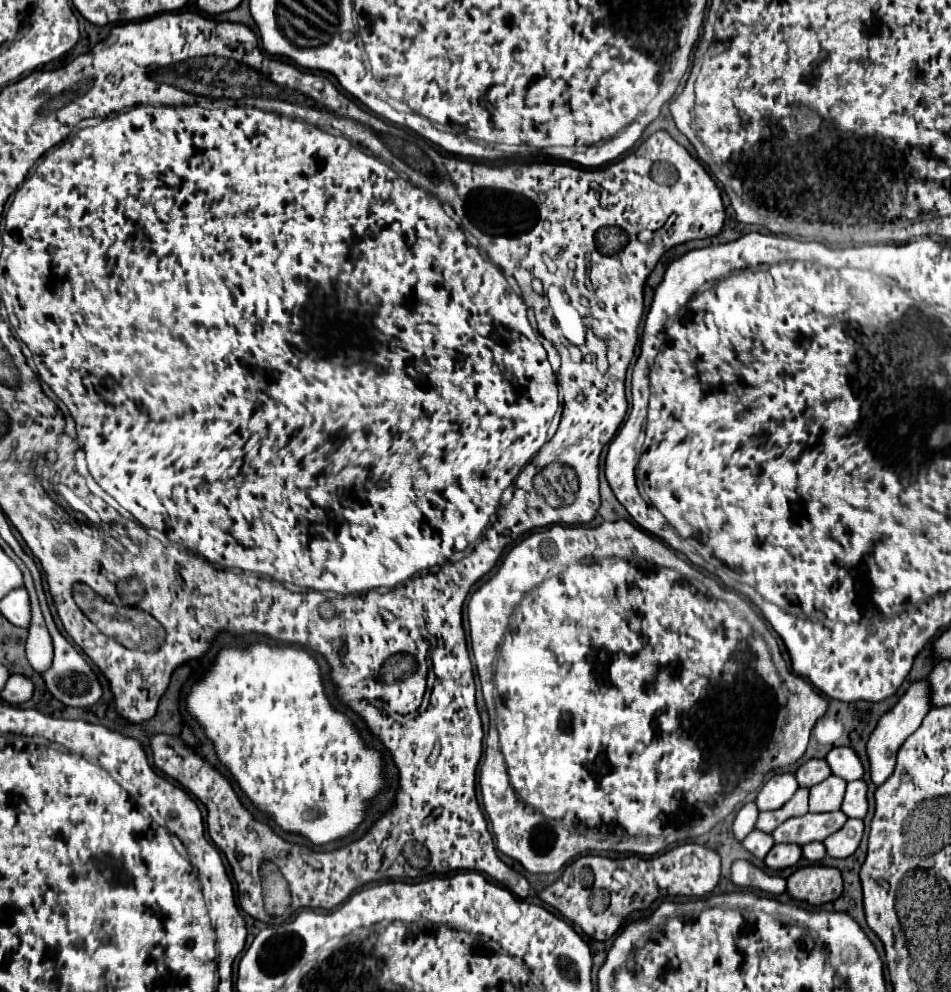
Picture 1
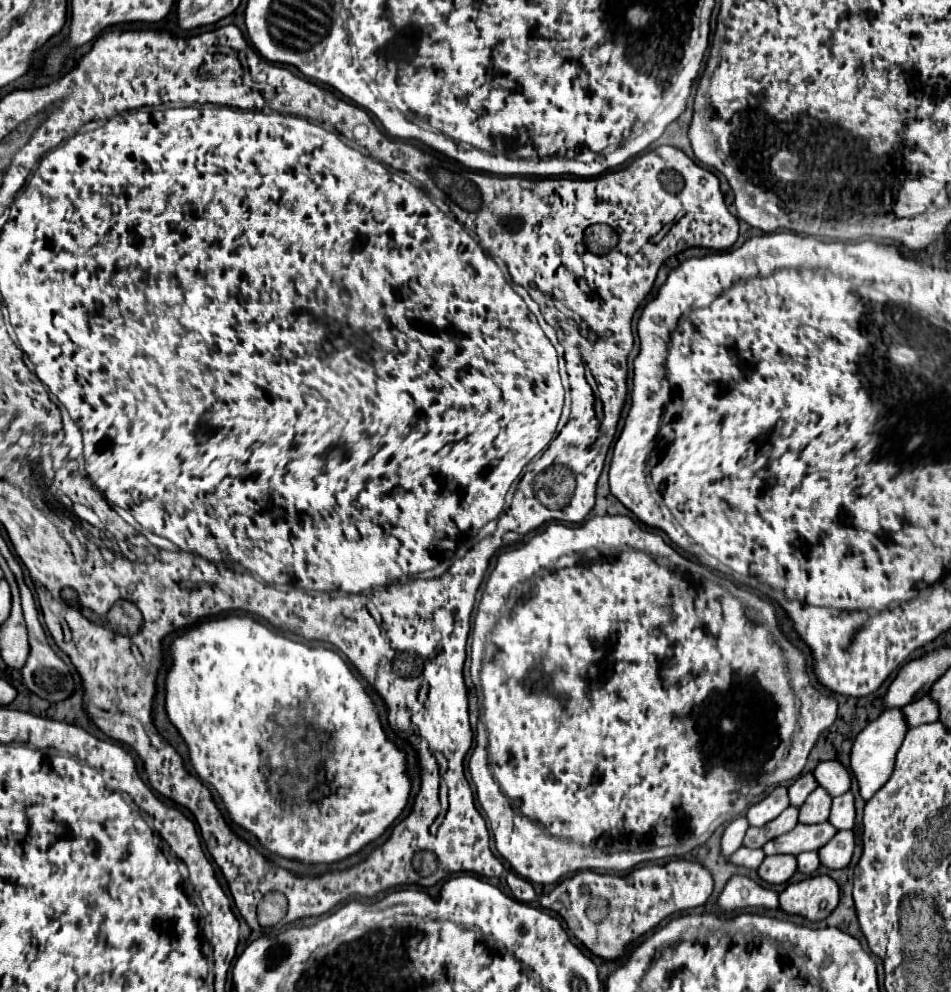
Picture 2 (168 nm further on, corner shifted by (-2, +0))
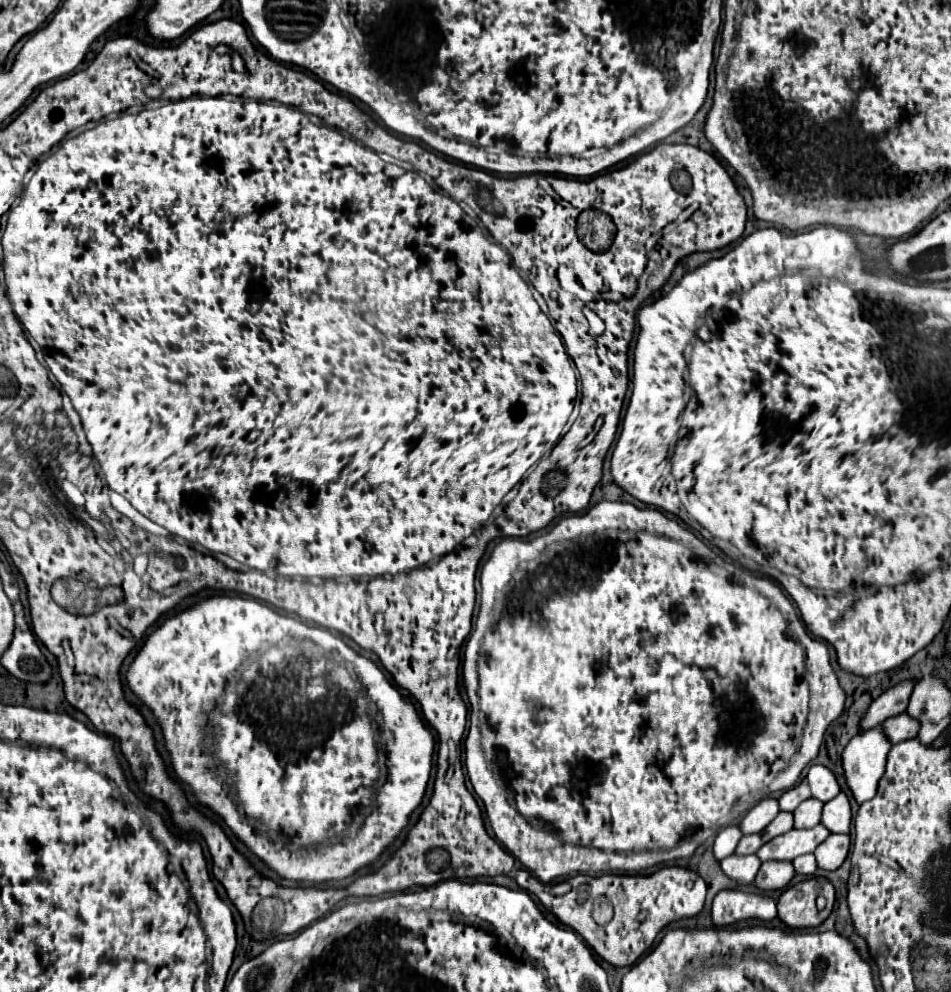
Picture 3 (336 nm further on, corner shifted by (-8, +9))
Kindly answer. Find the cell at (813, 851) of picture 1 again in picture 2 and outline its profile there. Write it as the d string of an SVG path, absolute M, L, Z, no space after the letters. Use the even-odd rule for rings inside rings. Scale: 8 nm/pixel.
M811 852L811 854L799 854L797 856L797 870L803 874L813 874L819 868L819 854Z

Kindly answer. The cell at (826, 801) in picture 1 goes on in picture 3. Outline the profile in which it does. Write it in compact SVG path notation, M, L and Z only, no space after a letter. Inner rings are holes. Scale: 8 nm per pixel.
M817 799L803 801L803 803L793 811L793 817L795 817L793 827L795 827L795 829L811 829L811 827L815 827L815 825L821 821L821 807L823 807L823 803L817 801Z

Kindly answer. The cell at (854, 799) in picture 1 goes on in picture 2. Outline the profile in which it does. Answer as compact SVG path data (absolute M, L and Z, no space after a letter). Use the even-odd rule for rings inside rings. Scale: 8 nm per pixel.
M847 792L839 798L833 798L829 822L837 830L851 830L855 826L855 798L853 798L853 792Z

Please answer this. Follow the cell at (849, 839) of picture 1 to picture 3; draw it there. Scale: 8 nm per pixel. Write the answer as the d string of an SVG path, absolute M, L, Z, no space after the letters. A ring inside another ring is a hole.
M829 835L817 849L817 867L825 871L835 871L841 867L849 851L849 835Z

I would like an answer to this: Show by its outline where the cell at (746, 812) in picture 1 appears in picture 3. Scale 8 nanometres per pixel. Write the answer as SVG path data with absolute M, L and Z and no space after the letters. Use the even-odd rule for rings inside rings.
M725 827L719 831L719 835L715 837L715 843L713 843L713 855L717 857L717 861L733 855L737 843L741 839L741 831L739 827Z

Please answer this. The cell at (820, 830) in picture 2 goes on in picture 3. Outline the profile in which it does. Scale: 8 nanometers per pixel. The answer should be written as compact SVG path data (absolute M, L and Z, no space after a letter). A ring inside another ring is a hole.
M815 825L813 829L791 829L785 835L767 841L755 855L761 863L765 861L793 861L799 855L813 853L819 843L829 837L829 831L823 825Z

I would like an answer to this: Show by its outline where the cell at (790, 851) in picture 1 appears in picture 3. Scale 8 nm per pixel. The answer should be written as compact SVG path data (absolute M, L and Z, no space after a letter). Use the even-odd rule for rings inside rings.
M767 861L761 865L753 885L761 891L777 891L777 889L787 887L793 875L795 871L789 861Z

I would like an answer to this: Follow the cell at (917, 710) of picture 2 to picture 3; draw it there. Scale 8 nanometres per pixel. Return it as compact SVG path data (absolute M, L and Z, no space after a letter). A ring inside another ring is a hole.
M901 713L901 715L885 721L881 725L881 729L883 729L885 737L891 741L891 745L895 745L895 743L907 741L907 739L913 739L917 735L919 723L915 719L911 719L907 713Z

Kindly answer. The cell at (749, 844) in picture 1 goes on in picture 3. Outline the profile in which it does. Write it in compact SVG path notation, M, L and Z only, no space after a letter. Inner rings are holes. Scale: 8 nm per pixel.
M729 855L729 857L725 857L719 865L721 865L721 871L723 871L729 879L737 881L739 885L749 885L749 883L755 879L761 861L759 861L755 855L745 855L745 857Z

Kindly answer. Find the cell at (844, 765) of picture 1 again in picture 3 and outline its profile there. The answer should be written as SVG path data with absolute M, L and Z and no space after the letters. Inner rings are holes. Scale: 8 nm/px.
M811 765L809 773L807 773L807 781L809 781L811 797L819 799L823 803L833 799L841 791L839 785L837 785L835 775L827 767L823 767L823 765Z

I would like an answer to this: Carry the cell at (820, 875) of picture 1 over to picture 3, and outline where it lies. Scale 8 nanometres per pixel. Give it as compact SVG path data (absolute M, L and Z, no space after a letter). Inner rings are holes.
M811 877L783 891L783 895L777 901L779 919L789 929L817 927L829 917L833 901L835 901L833 885L825 877ZM817 895L823 895L827 901L823 911L819 911L815 905Z

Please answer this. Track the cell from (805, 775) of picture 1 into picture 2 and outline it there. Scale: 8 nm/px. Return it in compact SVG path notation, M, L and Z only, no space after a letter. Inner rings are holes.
M811 772L799 776L799 778L793 782L793 786L789 786L791 806L801 806L801 804L807 800L807 796L809 796L817 786L819 786L819 784L815 782L815 776L813 776Z

